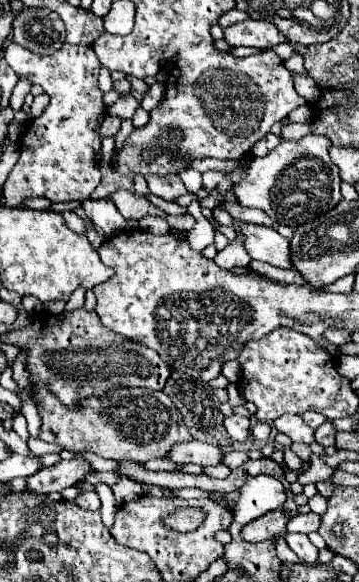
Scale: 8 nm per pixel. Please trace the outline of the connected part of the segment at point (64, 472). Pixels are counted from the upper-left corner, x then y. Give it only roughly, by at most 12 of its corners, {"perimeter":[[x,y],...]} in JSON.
{"perimeter":[[81,454],[41,468],[27,488],[37,494],[59,490],[93,472]]}

